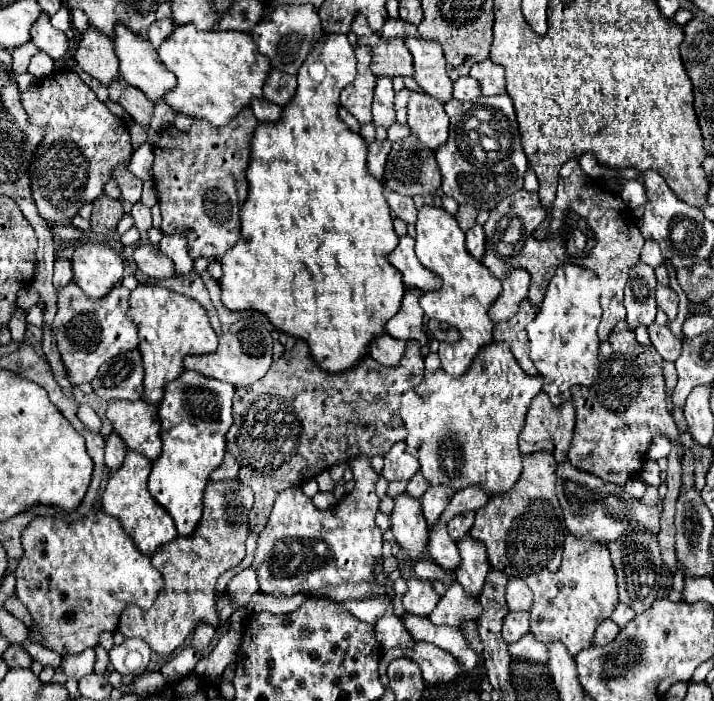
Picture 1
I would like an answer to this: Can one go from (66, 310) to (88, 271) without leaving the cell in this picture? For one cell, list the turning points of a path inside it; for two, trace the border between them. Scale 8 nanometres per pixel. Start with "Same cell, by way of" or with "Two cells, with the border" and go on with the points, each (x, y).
Two cells, with the border (72, 280), (76, 281), (76, 284), (79, 285), (80, 290), (83, 290), (85, 295), (95, 299), (104, 297), (117, 283), (121, 282)

